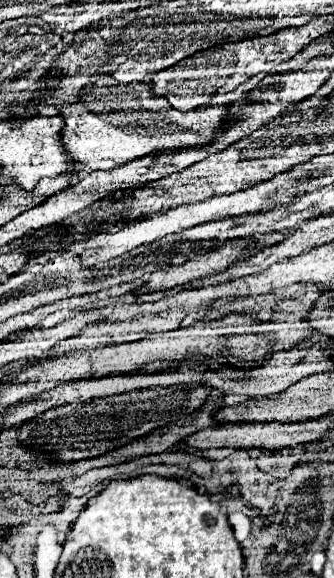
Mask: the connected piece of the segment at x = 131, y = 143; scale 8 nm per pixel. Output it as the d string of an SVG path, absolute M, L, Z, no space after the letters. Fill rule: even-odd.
M148 84L122 86L86 86L76 104L60 108L66 122L62 142L78 162L92 170L114 170L126 162L156 152L176 152L184 148L202 148L214 144L228 122L226 106L196 108L192 112L174 110L168 100L152 96Z

